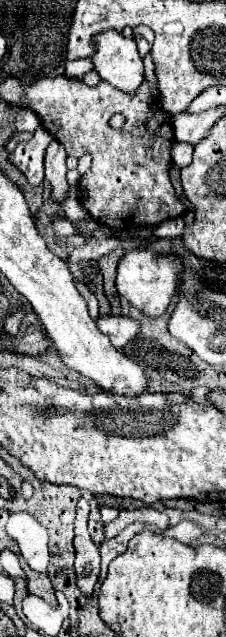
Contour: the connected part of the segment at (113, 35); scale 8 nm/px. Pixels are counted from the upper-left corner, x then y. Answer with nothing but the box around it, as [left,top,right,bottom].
[90,30,144,92]

